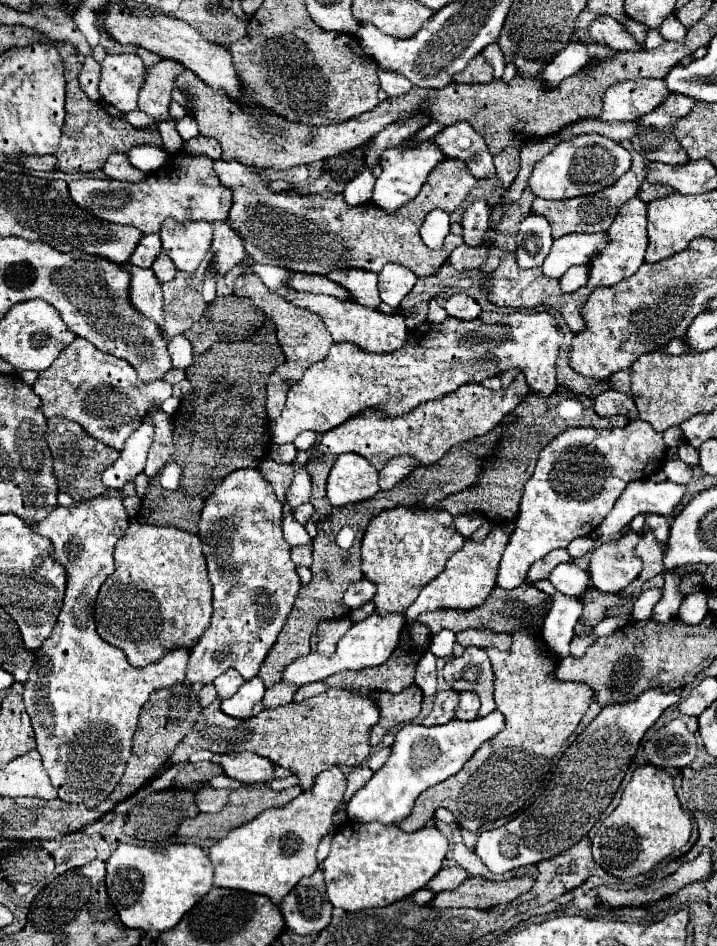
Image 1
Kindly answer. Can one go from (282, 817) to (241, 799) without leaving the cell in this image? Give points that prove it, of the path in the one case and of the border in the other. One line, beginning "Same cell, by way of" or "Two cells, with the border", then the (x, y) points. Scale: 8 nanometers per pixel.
Two cells, with the border (218, 840), (225, 838), (234, 828), (246, 824), (246, 822), (253, 820), (258, 814), (270, 808), (287, 806), (303, 791)

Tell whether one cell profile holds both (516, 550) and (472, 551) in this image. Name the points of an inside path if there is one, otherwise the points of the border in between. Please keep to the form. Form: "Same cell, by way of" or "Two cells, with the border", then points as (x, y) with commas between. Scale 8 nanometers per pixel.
Two cells, with the border (497, 585), (496, 580), (499, 570), (499, 563), (502, 559), (502, 554), (504, 553), (506, 546), (508, 545), (509, 537)

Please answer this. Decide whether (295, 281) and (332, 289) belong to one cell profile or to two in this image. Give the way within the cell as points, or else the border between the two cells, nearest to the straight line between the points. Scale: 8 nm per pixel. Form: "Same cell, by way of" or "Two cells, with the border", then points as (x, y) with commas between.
Same cell, by way of (314, 284)

